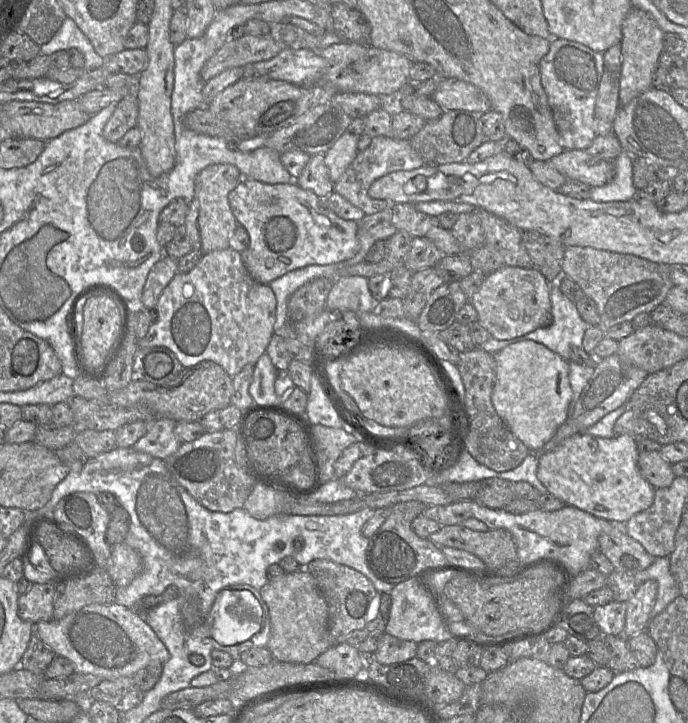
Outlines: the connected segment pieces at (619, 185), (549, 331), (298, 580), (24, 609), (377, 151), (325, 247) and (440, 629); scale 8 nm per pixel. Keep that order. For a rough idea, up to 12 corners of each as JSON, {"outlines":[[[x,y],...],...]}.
{"outlines":[[[622,150],[614,160],[614,177],[591,187],[594,202],[628,201],[637,189],[633,157]],[[550,283],[553,321],[510,340],[490,337],[475,348],[496,354],[531,340],[569,362],[583,348],[589,325],[575,304]],[[305,569],[260,589],[275,660],[331,646],[328,606]],[[33,584],[18,597],[19,617],[53,620],[56,585]],[[376,136],[333,191],[372,215],[390,207],[369,196],[376,179],[421,168],[409,140]],[[296,184],[229,193],[249,275],[356,255],[358,226]],[[411,577],[394,586],[385,633],[436,643],[453,637],[434,595]]]}

